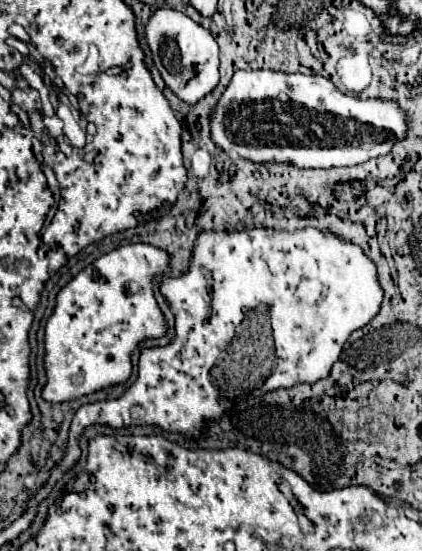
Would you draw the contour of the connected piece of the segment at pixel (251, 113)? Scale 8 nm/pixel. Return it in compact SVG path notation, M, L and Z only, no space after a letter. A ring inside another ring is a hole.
M236 70L228 88L210 114L210 138L228 152L238 152L254 164L288 164L298 168L354 166L374 156L388 154L392 144L406 134L406 114L396 102L354 98L340 94L336 86L316 74L286 74L274 70Z

